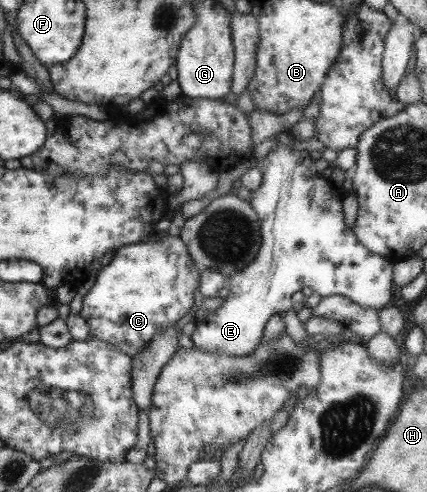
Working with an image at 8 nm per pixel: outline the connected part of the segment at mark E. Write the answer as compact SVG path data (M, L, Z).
M284 129L284 131L276 133L275 136L277 140L276 145L269 150L265 158L257 165L260 173L262 173L262 183L256 190L251 191L250 201L248 202L259 222L261 245L259 246L258 253L256 253L256 259L252 260L252 262L248 262L248 264L237 271L237 273L232 273L225 277L225 283L229 292L224 302L222 302L214 312L200 309L197 318L194 319L195 329L190 335L190 339L192 340L193 346L202 352L224 353L232 357L243 357L251 353L259 345L262 339L262 329L264 329L266 321L270 319L270 315L283 314L286 310L290 309L290 296L292 293L300 291L303 287L310 288L312 293L314 292L316 295L320 295L321 298L331 295L340 295L356 303L356 305L364 307L364 309L376 309L378 311L384 308L391 298L396 295L396 288L394 286L394 265L389 260L383 259L383 256L376 256L374 253L371 253L355 239L354 233L347 227L346 221L342 219L343 209L340 209L340 203L343 203L342 199L332 199L332 191L334 191L334 189L328 185L328 181L320 181L320 179L318 179L318 173L314 168L314 160L310 159L308 151L299 151L293 148L295 137L292 137L290 129Z

